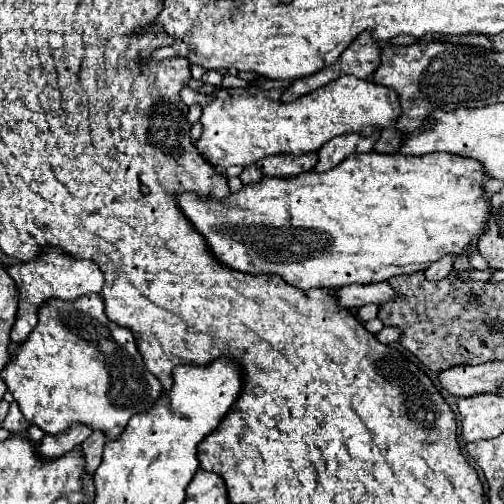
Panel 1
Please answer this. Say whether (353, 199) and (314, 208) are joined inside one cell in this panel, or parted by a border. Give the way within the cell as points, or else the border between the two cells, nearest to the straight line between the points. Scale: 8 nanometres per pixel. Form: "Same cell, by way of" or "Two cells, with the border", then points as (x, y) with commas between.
Same cell, by way of (333, 205)

